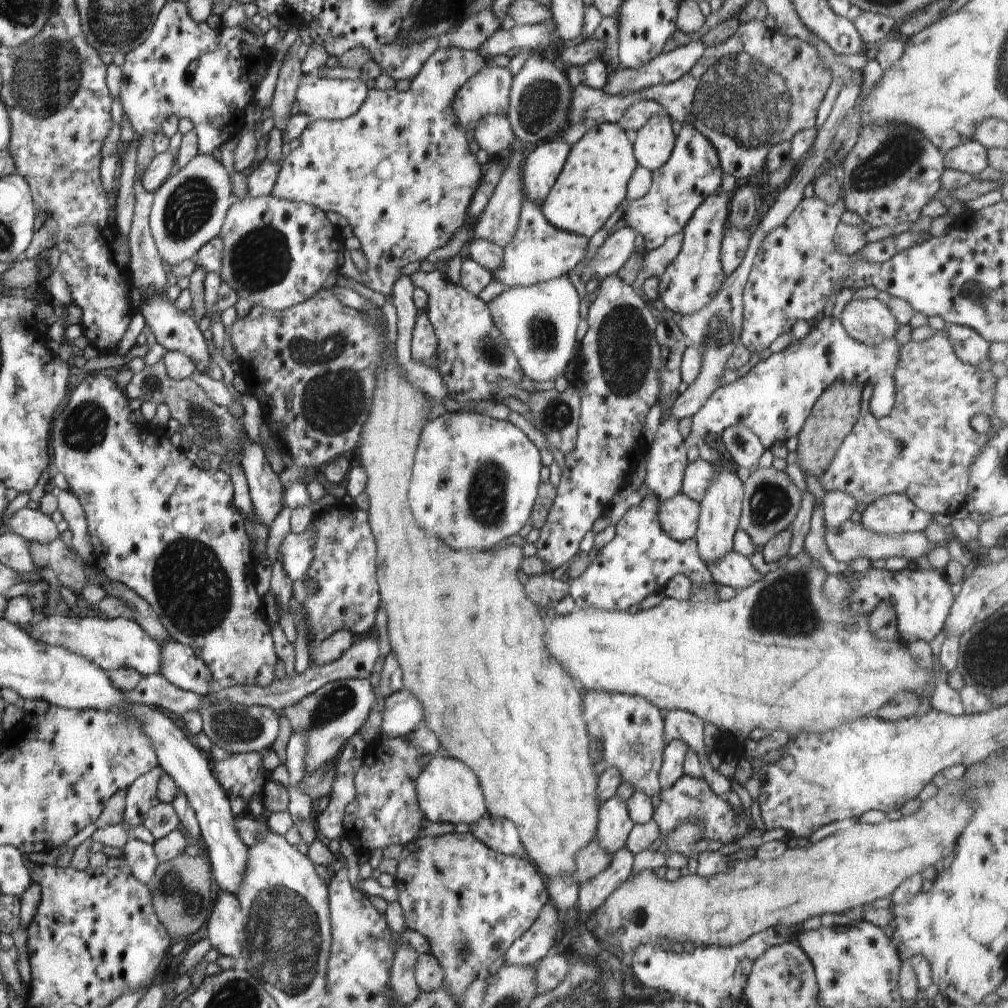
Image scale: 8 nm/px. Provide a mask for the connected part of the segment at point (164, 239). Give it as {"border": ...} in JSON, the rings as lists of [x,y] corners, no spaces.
{"border":[[[198,154],[153,194],[150,231],[162,261],[176,266],[194,259],[198,250],[220,234],[230,209],[232,184],[224,166],[211,154]]]}

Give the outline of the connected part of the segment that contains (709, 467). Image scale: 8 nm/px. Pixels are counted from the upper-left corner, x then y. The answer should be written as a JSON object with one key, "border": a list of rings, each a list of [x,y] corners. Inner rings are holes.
{"border":[[[700,457],[696,462],[689,462],[684,472],[684,480],[682,480],[682,493],[694,502],[700,503],[716,474],[714,465],[705,462]]]}

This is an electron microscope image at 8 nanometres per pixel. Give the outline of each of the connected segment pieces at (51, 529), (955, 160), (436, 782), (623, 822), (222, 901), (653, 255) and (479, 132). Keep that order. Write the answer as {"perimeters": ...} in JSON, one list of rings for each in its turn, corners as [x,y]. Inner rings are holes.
{"perimeters":[[[[22,508],[4,522],[6,531],[22,536],[26,541],[48,544],[58,538],[59,532],[51,516],[37,510]]],[[[974,139],[962,142],[959,146],[946,152],[943,157],[946,169],[967,172],[970,175],[981,175],[989,166],[987,149]]],[[[436,756],[422,768],[422,774],[416,780],[416,794],[418,794],[420,810],[431,823],[472,825],[482,816],[489,814],[478,776],[465,763],[449,756],[444,758]]],[[[612,796],[600,805],[595,840],[598,840],[602,850],[614,855],[618,850],[627,848],[626,842],[633,826],[626,800]]],[[[219,892],[215,895],[212,914],[206,924],[212,949],[228,958],[241,958],[246,942],[247,921],[247,917],[242,915],[240,902],[234,894]]],[[[679,233],[666,240],[665,244],[662,244],[659,248],[652,250],[650,253],[644,255],[644,266],[636,280],[632,283],[632,288],[643,289],[642,284],[646,282],[648,278],[659,278],[666,272],[666,268],[676,260],[676,256],[680,253],[683,244],[683,236]]],[[[488,114],[482,118],[475,129],[475,140],[480,149],[486,150],[489,156],[498,157],[514,142],[512,126],[504,114]]]]}

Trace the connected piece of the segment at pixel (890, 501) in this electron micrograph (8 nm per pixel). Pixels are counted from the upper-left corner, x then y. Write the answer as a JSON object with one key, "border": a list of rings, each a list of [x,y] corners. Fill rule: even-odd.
{"border":[[[904,494],[882,496],[862,513],[861,524],[876,534],[923,532],[934,515],[919,510]]]}

